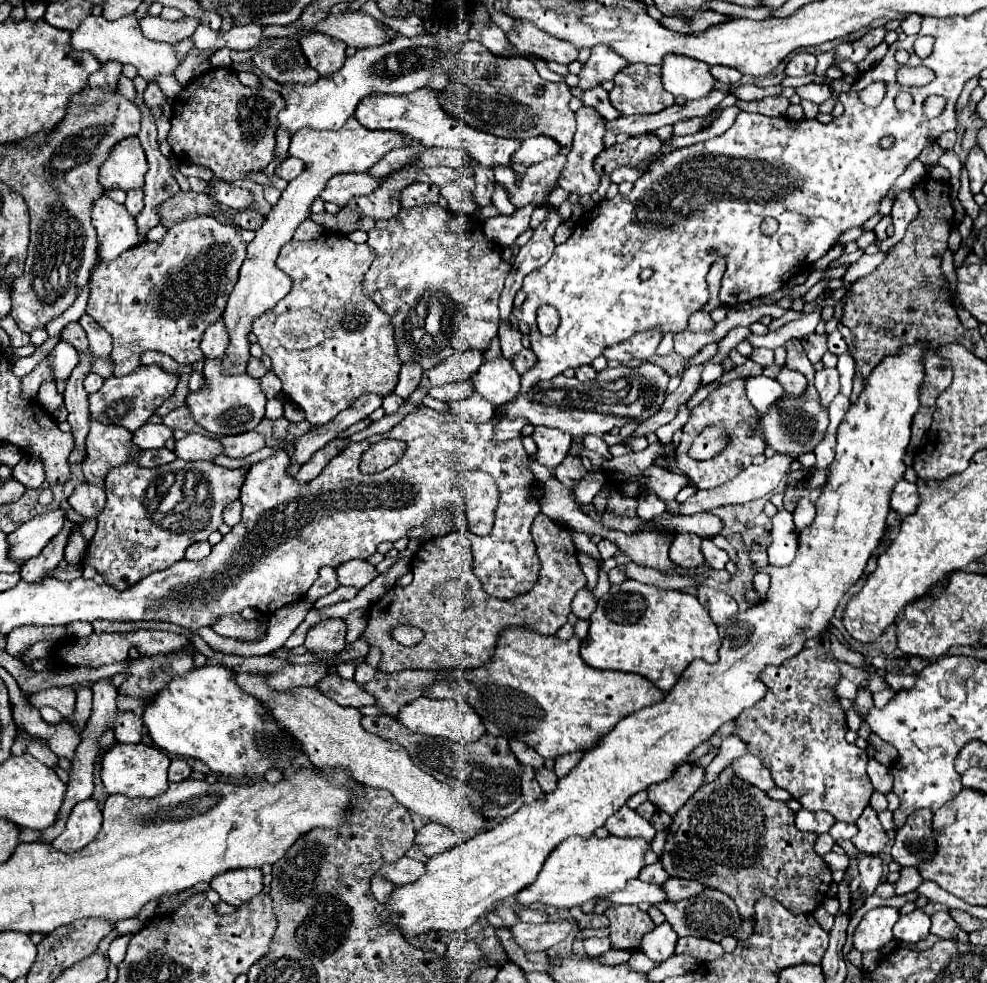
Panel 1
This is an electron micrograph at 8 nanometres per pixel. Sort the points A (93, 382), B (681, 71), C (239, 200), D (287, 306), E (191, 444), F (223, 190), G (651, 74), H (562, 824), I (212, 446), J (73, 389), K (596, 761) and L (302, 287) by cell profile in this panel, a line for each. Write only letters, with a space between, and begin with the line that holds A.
A
B
C F
D L
E I
G
H K
J

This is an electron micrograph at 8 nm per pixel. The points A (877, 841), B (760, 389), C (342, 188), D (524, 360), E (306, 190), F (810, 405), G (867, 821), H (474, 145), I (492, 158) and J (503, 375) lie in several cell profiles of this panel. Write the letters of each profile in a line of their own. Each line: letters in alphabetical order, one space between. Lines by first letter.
A G
B
C
D
E
F
H I
J

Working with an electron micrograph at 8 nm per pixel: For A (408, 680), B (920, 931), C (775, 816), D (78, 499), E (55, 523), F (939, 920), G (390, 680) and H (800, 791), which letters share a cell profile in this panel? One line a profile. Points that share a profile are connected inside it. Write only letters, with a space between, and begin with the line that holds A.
A G
B
C
D
E
F
H

